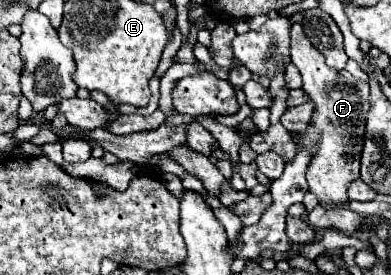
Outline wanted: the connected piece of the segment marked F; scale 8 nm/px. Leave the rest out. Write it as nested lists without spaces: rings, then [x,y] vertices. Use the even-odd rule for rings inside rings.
[[[298,23],[292,25],[290,33],[290,59],[302,75],[302,91],[314,103],[312,121],[306,133],[300,135],[302,147],[316,147],[306,171],[310,191],[324,207],[346,207],[348,185],[360,177],[360,153],[364,145],[364,121],[370,109],[370,85],[368,81],[354,79],[350,73],[330,69],[324,63],[324,57],[320,57],[320,51],[310,45]]]

